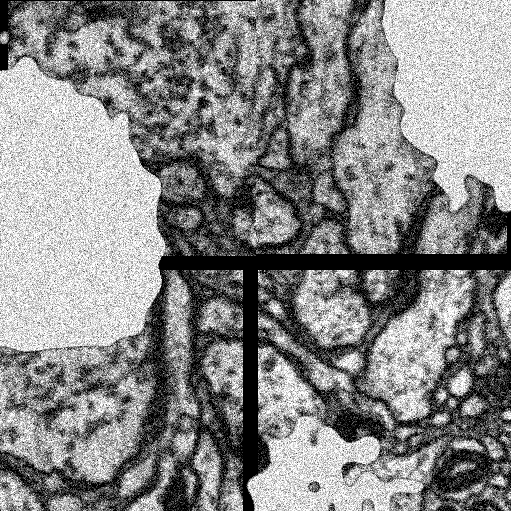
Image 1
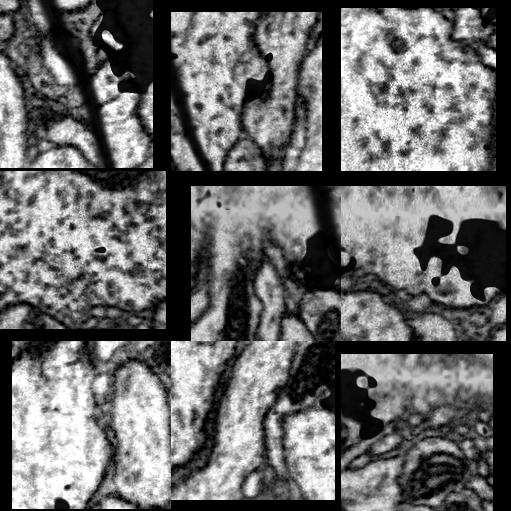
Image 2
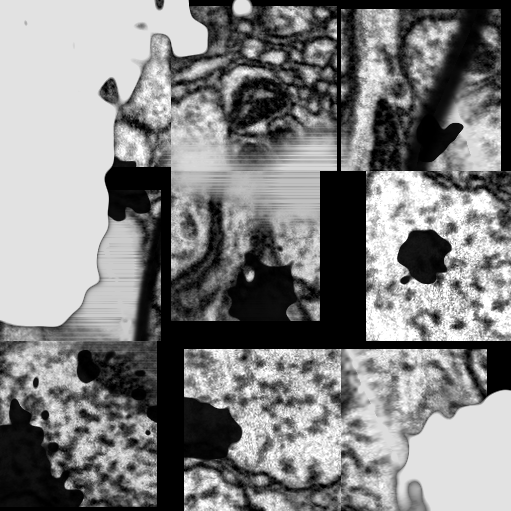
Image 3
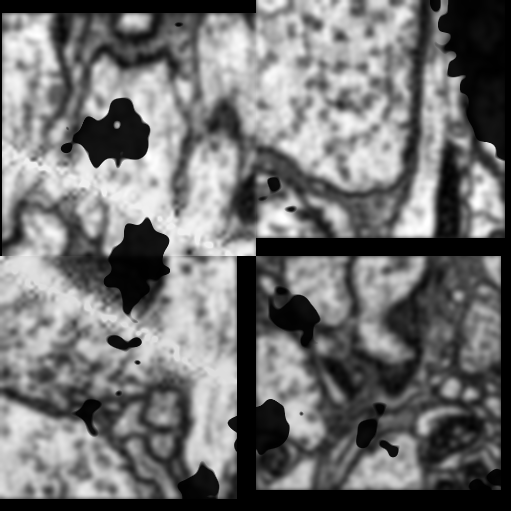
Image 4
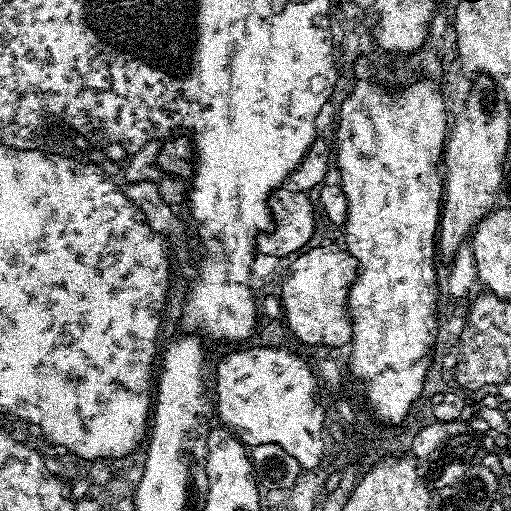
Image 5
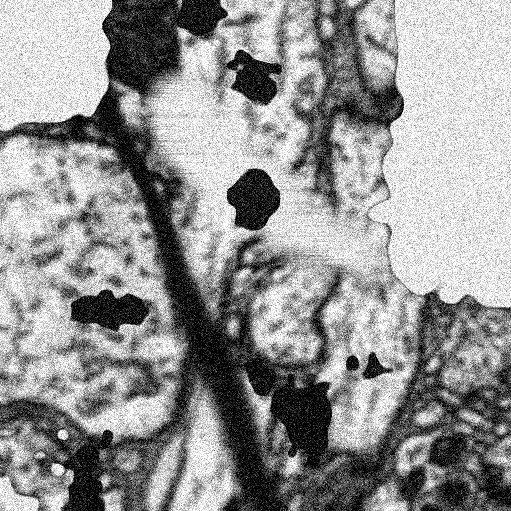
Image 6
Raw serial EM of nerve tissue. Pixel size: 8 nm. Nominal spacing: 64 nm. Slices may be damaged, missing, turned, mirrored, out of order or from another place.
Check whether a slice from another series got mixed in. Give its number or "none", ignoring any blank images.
none

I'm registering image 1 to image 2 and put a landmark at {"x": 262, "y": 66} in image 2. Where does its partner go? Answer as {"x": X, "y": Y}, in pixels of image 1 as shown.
{"x": 308, "y": 46}

